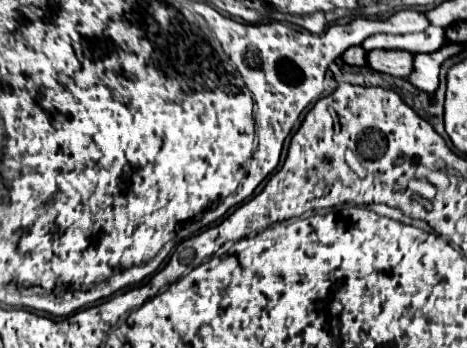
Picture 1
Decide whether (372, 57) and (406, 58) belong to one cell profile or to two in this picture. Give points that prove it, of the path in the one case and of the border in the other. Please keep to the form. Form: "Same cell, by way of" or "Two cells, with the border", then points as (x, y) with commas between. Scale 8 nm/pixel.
Same cell, by way of (389, 62)

